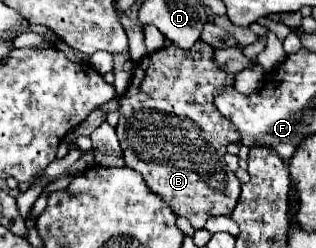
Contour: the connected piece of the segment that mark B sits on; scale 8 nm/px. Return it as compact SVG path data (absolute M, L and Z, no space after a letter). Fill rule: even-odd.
M198 40L190 50L180 50L176 44L170 44L168 48L160 48L138 60L132 70L130 86L120 96L120 120L116 126L126 166L140 172L148 188L164 198L176 216L188 218L194 228L204 228L208 216L230 216L240 196L240 180L224 162L226 146L238 142L240 136L232 122L228 122L212 104L216 92L224 84L234 82L234 74L216 68L212 64L212 52L212 46Z

